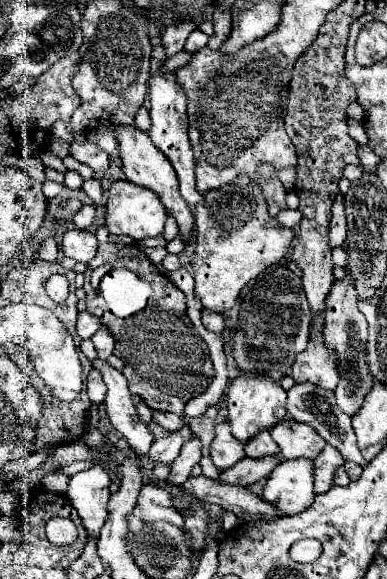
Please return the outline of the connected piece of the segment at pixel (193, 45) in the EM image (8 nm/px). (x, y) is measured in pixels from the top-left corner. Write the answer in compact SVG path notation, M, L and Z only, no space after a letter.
M195 28L195 30L189 34L187 42L185 42L185 52L199 52L201 48L207 46L207 42L209 42L209 36L203 34L199 28Z

